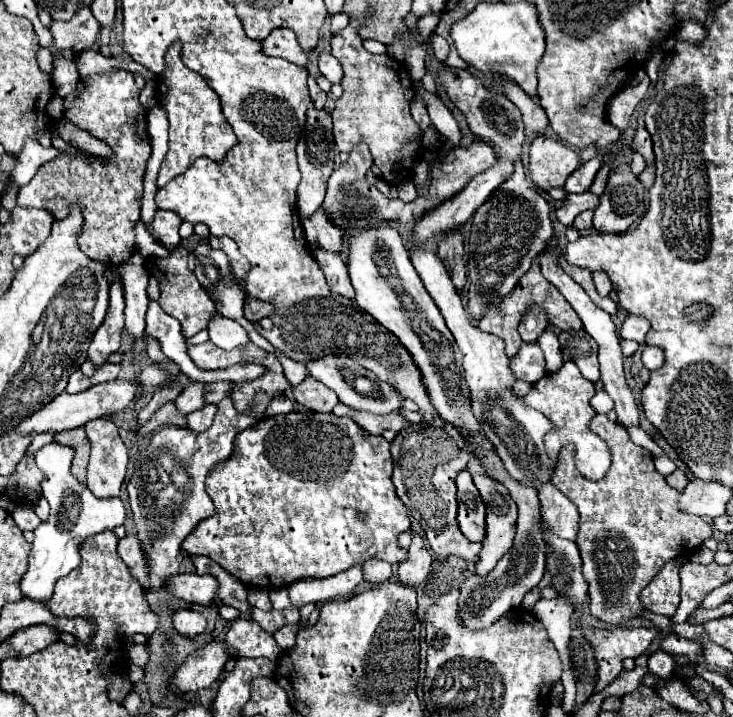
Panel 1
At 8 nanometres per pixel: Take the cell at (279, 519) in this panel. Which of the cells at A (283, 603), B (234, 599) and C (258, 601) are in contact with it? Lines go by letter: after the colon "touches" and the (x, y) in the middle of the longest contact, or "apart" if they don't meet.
A: touches (277, 590)
B: touches (223, 568)
C: touches (258, 588)

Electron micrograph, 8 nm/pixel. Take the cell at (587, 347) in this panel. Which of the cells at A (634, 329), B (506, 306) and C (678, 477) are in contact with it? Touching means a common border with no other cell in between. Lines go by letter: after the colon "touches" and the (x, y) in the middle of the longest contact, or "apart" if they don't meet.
A: apart
B: touches (572, 330)
C: apart

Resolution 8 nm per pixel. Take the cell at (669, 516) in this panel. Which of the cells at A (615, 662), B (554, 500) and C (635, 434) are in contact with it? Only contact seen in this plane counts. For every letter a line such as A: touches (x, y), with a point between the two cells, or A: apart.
A: touches (616, 626)
B: touches (571, 502)
C: touches (638, 444)

